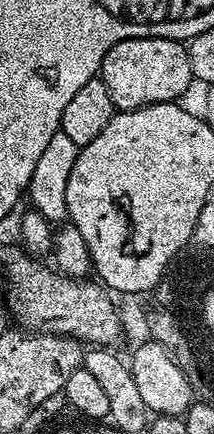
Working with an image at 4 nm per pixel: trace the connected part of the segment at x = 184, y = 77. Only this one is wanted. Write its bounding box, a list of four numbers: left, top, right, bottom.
[102,37,192,110]

